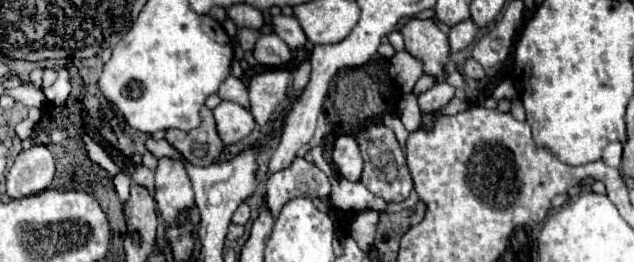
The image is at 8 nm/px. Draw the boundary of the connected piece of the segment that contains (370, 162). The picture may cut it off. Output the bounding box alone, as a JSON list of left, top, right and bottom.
[357,123,413,203]

